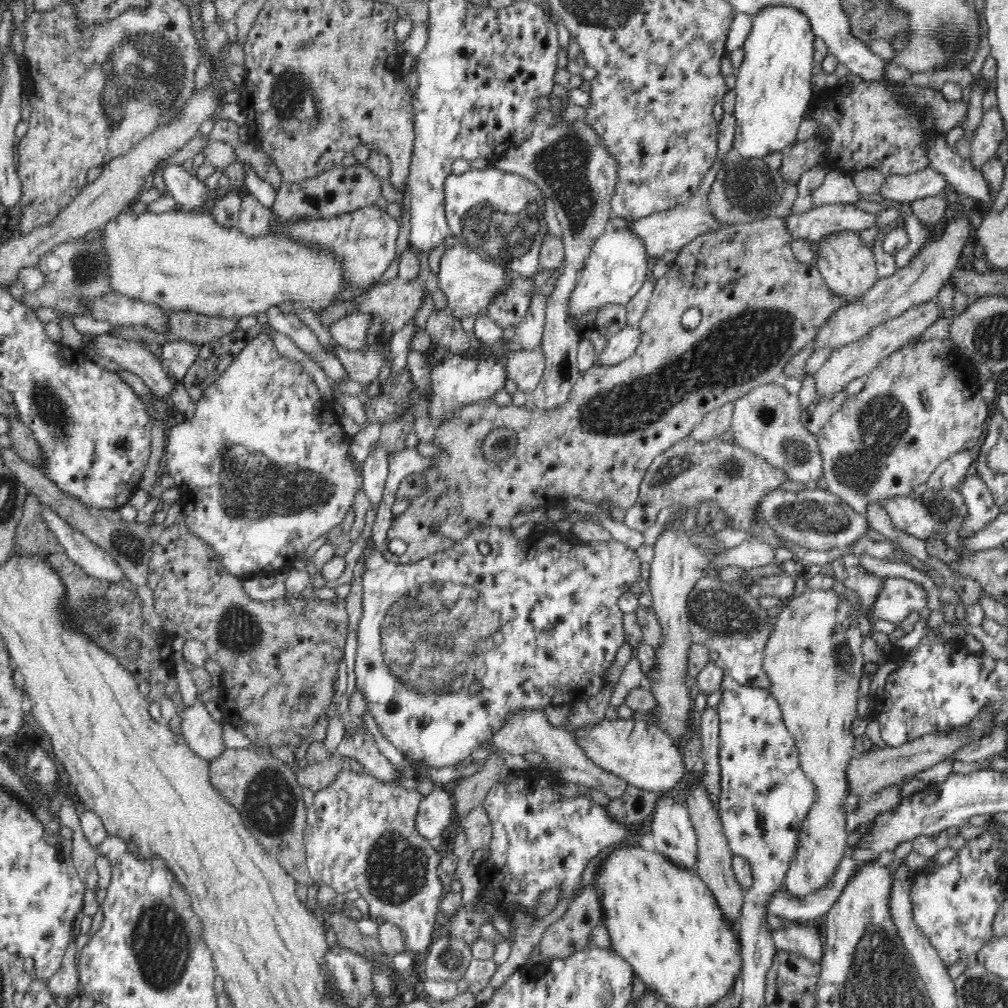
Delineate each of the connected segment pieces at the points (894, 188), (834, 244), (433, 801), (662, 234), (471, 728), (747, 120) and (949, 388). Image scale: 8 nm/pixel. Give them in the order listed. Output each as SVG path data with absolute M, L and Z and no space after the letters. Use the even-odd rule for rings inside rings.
M928 166L907 175L886 177L878 193L889 200L911 203L919 198L944 196L947 185L946 177Z
M839 231L823 237L818 242L821 245L815 257L819 256L820 260L814 262L815 267L819 269L833 294L841 296L846 305L856 302L876 284L879 279L876 274L876 260L872 249L862 242L859 234L854 231Z
M435 786L420 801L416 816L416 829L422 837L434 844L442 841L450 832L454 801L446 787Z
M716 157L708 172L704 174L704 178L702 178L696 194L690 197L685 203L673 206L671 209L661 213L654 213L653 215L636 219L629 224L629 230L642 239L647 255L650 256L652 261L662 257L668 250L678 251L683 246L693 242L698 236L702 236L706 232L716 232L716 230L720 230L720 227L724 225L713 216L708 200L708 192L711 190L711 185L722 165L723 161L719 157Z
M566 524L562 527L558 527L555 530L550 530L550 532L543 532L543 530L536 531L533 530L532 534L528 539L516 539L512 533L512 528L510 525L506 528L498 528L497 526L478 526L474 530L468 532L468 536L464 540L458 540L457 544L450 546L450 548L444 548L443 550L438 550L426 558L422 558L418 563L415 564L395 564L390 563L384 555L382 555L382 549L374 549L374 543L372 539L367 542L365 549L363 550L364 558L364 574L363 579L363 598L362 606L363 612L362 617L357 629L357 651L355 654L355 667L354 673L356 675L356 689L362 691L364 699L366 699L366 706L368 706L372 717L374 717L381 734L385 736L392 744L401 750L405 756L411 761L415 762L415 766L431 766L434 768L444 768L444 766L454 766L458 762L462 763L466 758L470 759L470 754L480 746L480 743L486 742L492 738L502 728L505 723L506 718L510 714L516 714L520 710L544 710L549 707L560 707L567 704L570 708L576 706L576 703L582 702L583 700L588 700L591 696L598 694L600 689L603 687L603 682L605 681L606 673L612 663L614 662L616 653L620 646L622 646L626 640L626 634L624 633L624 628L622 627L622 617L623 613L617 605L618 598L622 596L625 592L630 591L631 585L636 582L642 583L641 580L641 563L640 559L636 556L635 549L628 548L625 544L618 542L617 540L610 539L609 541L590 541L581 542L572 539L572 533L570 533L569 528ZM480 542L486 542L490 545L491 551L488 555L482 555L478 549L478 544Z
M786 6L761 8L754 16L752 30L743 43L744 59L736 73L736 117L733 148L744 158L763 158L784 150L796 140L799 126L815 98L812 91L812 60L815 35L810 20L800 11Z
M918 338L910 340L904 347L894 351L892 356L885 356L886 360L881 360L870 375L864 378L864 387L855 396L849 397L843 404L840 411L835 412L824 427L814 435L818 441L818 449L822 455L822 467L824 467L824 480L828 483L828 491L842 501L848 504L855 512L867 516L869 504L880 505L880 500L891 499L895 497L913 496L914 488L928 482L932 472L945 462L950 456L961 451L976 451L981 441L986 435L987 418L989 417L990 405L988 405L980 393L977 383L977 374L972 368L972 364L965 360L956 350L946 348L940 339L928 339L919 341Z

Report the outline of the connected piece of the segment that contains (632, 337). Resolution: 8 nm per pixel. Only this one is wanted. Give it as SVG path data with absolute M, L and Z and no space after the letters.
M628 326L613 334L602 349L602 352L596 356L593 365L600 364L620 364L632 358L634 351L640 342L639 326Z

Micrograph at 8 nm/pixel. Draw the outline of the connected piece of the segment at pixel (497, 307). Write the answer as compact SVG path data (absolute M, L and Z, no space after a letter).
M539 268L532 278L524 276L512 280L512 286L498 293L485 308L484 314L490 317L494 323L500 325L502 330L509 326L517 326L524 318L529 307L529 302L534 291L540 291L550 296L551 286L556 282L560 274L559 270L549 272Z

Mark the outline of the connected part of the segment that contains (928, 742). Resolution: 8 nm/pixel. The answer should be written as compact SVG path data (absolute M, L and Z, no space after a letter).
M989 710L980 712L978 720L972 720L969 727L956 731L944 731L932 733L922 738L901 744L897 747L886 746L885 748L870 749L859 757L854 757L848 762L846 768L846 783L848 783L848 793L859 797L867 797L877 793L882 788L890 785L898 785L907 778L912 778L917 772L924 772L932 768L938 762L944 762L950 754L954 754L962 748L968 746L976 740L982 738L982 734L988 730L988 726L993 724L993 714Z

